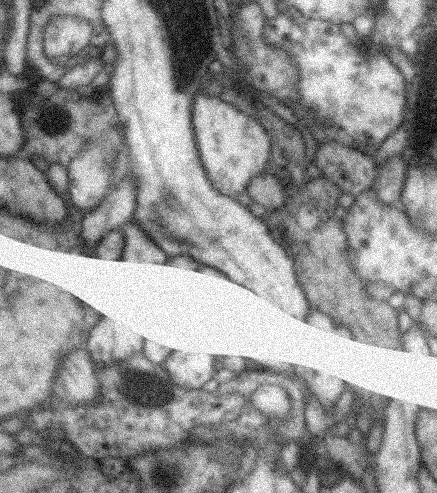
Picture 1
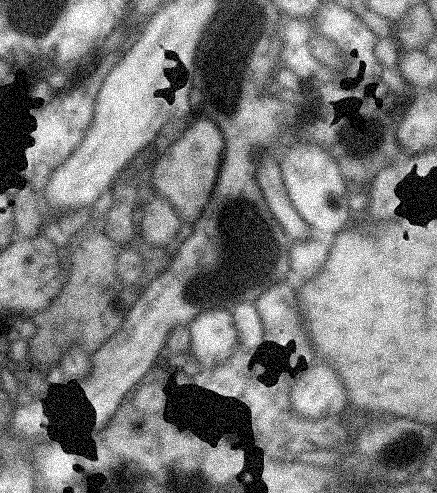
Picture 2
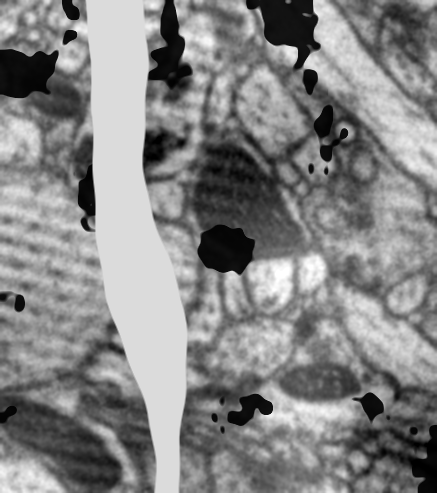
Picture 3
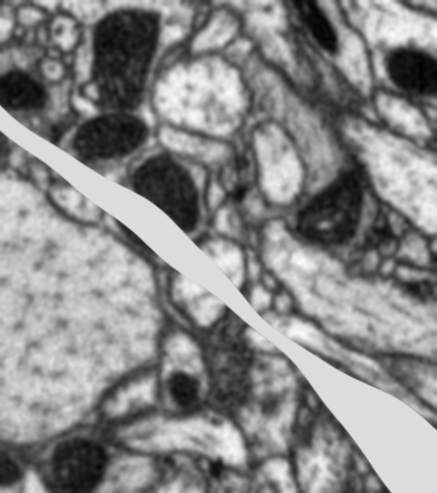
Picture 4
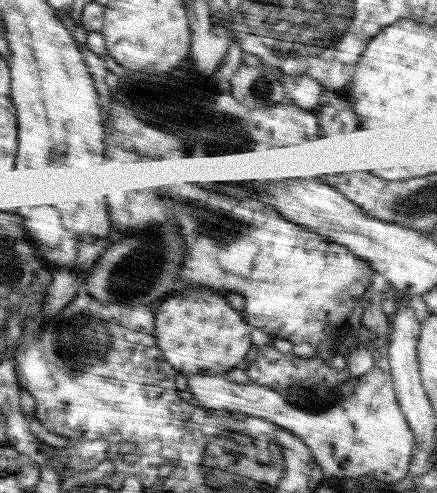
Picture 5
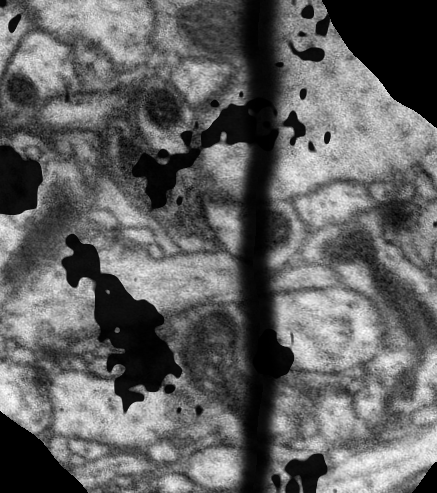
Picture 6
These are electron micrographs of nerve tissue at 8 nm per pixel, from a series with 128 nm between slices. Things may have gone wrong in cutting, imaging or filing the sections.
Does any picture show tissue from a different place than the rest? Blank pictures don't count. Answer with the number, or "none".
5

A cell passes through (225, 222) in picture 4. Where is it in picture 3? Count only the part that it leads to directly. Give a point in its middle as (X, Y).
(313, 269)

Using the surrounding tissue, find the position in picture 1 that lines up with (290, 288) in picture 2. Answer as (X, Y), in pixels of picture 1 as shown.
(124, 255)

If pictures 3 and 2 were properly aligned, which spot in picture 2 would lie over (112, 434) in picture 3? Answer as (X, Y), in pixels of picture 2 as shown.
(321, 473)

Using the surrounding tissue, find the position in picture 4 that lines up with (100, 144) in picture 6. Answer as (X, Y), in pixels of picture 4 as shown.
(247, 421)

